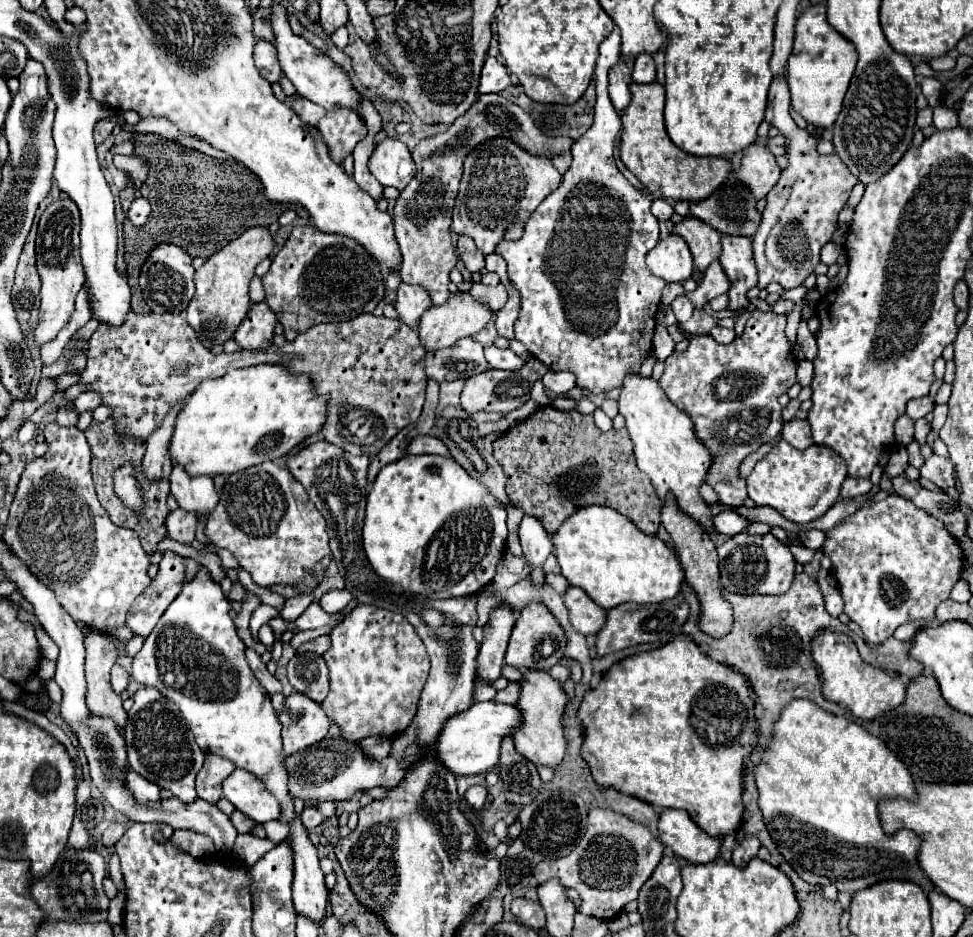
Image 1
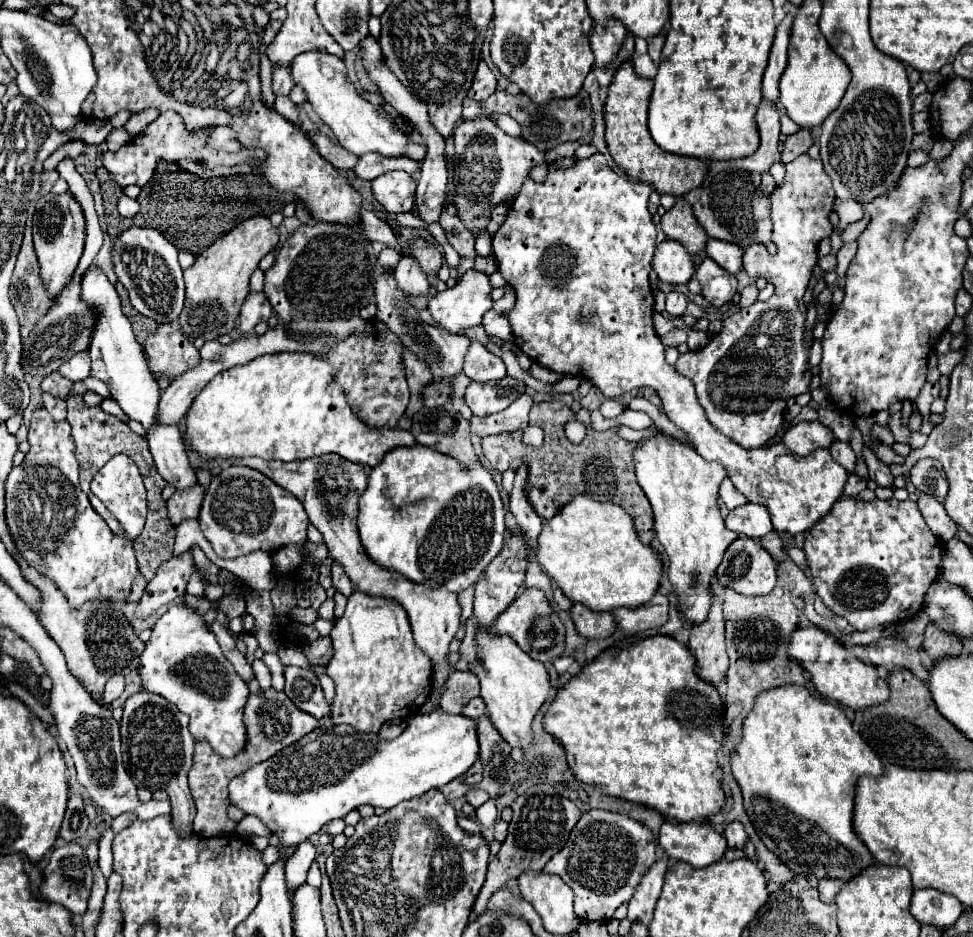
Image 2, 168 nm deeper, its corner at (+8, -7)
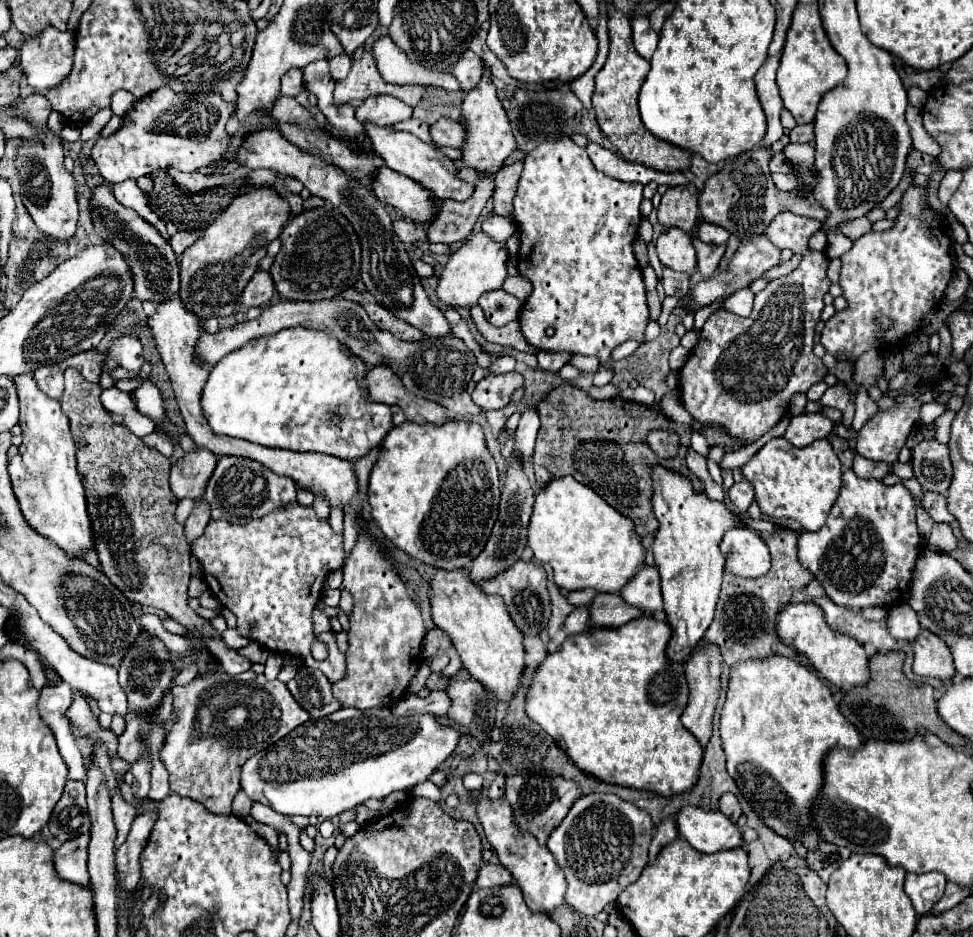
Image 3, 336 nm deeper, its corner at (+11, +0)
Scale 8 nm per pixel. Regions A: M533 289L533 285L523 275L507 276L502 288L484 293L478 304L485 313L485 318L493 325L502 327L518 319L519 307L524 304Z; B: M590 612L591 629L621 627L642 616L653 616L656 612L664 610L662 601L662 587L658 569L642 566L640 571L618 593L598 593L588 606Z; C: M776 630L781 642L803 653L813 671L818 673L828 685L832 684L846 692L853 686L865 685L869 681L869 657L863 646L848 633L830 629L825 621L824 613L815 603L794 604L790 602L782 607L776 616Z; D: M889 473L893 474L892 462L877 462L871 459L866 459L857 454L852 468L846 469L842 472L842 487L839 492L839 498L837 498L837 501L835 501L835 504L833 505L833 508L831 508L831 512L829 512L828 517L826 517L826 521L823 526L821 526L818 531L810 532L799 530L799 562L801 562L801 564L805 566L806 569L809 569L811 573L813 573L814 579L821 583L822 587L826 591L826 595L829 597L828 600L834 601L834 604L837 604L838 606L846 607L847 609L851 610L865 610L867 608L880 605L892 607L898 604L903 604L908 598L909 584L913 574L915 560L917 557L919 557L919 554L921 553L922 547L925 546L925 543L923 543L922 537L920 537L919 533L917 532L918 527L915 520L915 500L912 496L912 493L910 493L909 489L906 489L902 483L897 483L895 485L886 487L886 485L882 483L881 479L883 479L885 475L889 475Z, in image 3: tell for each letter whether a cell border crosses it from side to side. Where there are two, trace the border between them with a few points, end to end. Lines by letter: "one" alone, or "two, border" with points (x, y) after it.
A: two, border (501, 288), (512, 294), (521, 304)
B: two, border (620, 592), (626, 602), (638, 606), (644, 615)
C: one
D: two, border (853, 468), (859, 476), (876, 478), (881, 481)

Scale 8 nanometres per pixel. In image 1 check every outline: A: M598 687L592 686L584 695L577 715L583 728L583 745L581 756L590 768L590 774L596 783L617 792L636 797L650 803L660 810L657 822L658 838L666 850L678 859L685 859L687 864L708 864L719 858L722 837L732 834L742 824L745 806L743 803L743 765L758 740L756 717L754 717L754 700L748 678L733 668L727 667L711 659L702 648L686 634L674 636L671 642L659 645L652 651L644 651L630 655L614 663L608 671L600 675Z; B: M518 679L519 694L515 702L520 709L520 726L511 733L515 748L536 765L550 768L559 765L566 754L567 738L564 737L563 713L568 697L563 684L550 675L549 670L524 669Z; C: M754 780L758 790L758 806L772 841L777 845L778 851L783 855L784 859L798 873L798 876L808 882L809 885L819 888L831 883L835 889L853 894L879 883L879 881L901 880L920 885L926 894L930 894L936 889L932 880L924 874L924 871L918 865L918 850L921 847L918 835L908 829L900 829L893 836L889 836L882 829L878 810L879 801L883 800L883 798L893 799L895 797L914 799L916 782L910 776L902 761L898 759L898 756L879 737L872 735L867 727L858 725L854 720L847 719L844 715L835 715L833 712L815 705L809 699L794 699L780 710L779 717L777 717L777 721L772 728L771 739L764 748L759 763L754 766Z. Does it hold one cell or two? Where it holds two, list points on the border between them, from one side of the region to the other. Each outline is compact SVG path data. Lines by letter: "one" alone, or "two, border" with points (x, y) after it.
A: two, border (659, 809), (663, 807), (682, 809), (703, 830), (712, 836), (721, 837)
B: one
C: one

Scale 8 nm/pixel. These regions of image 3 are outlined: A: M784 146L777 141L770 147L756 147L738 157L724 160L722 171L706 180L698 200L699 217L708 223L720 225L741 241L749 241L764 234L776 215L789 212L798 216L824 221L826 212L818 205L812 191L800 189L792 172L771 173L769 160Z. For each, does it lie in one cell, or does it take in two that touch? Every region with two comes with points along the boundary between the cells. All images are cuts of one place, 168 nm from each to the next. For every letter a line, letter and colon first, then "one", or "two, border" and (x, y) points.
A: two, border (772, 173), (770, 177), (780, 190), (786, 191), (798, 188)

